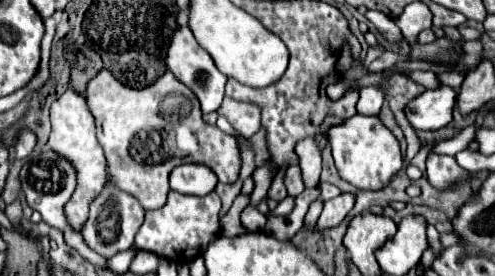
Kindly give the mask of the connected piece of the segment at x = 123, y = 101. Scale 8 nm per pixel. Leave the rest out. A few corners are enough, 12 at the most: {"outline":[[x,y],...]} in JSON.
{"outline":[[103,69],[85,95],[111,183],[145,209],[169,173],[239,177],[235,139],[171,71],[131,89]]}

